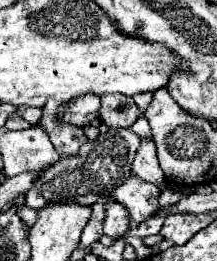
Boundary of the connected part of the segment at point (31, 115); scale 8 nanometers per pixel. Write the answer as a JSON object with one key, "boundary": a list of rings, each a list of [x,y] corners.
{"boundary":[[[17,106],[17,112],[19,116],[23,116],[29,124],[37,124],[39,118],[41,118],[41,108],[35,108],[31,106]]]}

